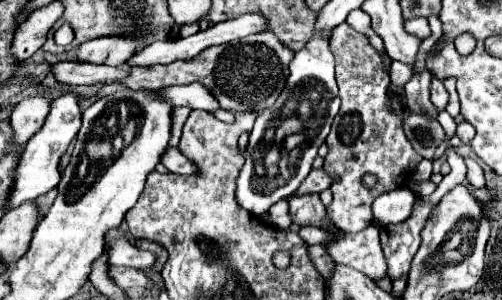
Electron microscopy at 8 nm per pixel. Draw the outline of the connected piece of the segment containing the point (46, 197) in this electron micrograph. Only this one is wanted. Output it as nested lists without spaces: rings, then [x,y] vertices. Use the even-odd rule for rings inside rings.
[[[54,187],[54,191],[48,191],[48,193],[44,193],[44,195],[40,195],[38,199],[34,199],[34,203],[36,203],[36,209],[38,209],[38,219],[42,219],[46,213],[48,213],[48,209],[52,207],[52,201],[56,199],[56,187]]]

